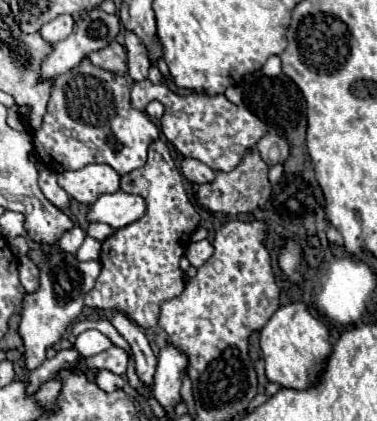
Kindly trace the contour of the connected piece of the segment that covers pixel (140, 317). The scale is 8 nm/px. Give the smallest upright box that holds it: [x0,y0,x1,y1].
[84,140,200,328]

